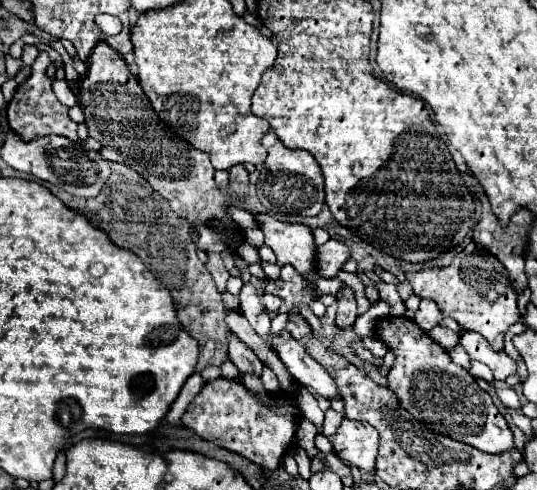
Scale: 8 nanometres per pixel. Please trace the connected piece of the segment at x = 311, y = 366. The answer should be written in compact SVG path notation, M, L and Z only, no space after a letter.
M278 314L272 320L272 330L274 330L274 350L280 356L280 360L284 362L284 366L290 370L290 374L296 378L296 382L300 382L302 386L318 392L318 396L326 398L326 400L340 400L336 382L330 378L330 374L326 374L326 368L320 366L320 362L314 362L314 358L310 358L310 354L306 354L306 346L302 346L302 342L298 340L282 340L280 333L285 329L288 321L288 314Z

